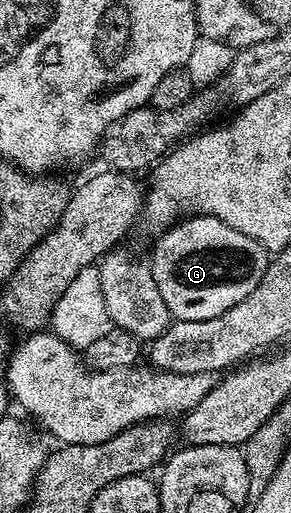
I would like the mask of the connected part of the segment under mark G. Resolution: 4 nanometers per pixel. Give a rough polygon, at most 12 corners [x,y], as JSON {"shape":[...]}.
{"shape":[[213,216],[163,229],[150,257],[176,320],[218,318],[267,248]]}

